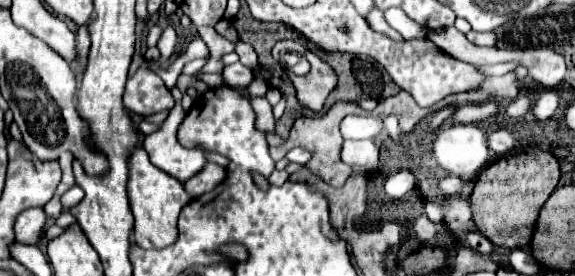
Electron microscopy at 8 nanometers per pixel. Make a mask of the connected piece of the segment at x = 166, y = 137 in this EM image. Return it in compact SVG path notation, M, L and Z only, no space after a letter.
M177 87L171 90L176 107L168 113L162 127L146 137L146 153L158 169L166 171L178 181L186 181L196 175L204 165L204 153L198 149L184 149L176 139L176 129L184 120L186 113L181 106L183 94Z

